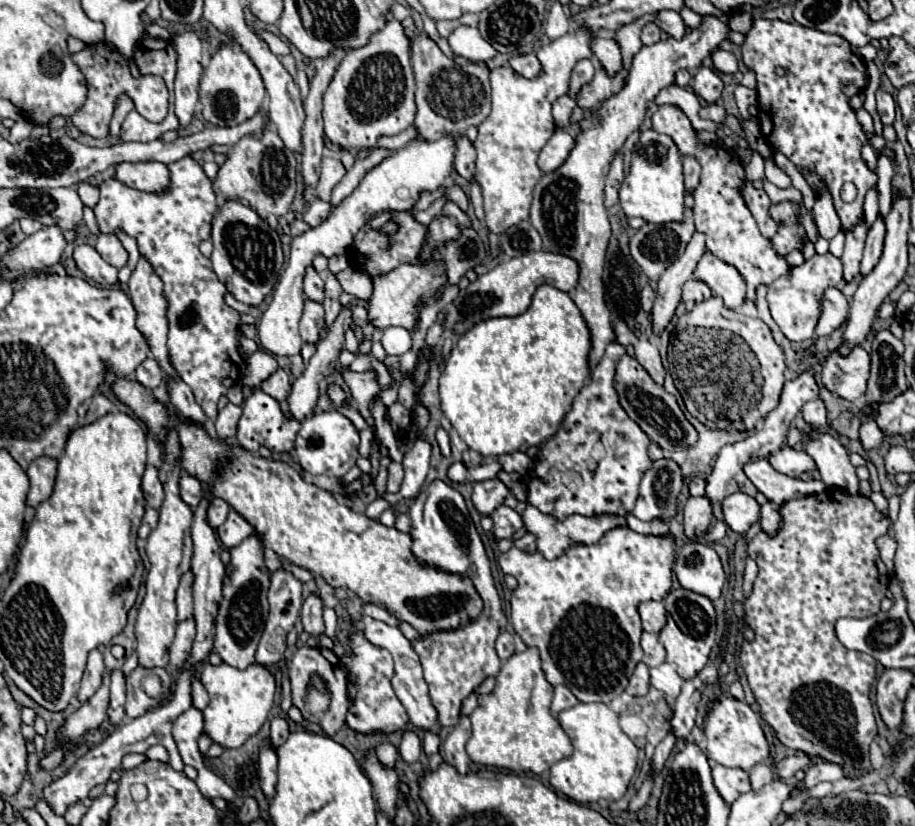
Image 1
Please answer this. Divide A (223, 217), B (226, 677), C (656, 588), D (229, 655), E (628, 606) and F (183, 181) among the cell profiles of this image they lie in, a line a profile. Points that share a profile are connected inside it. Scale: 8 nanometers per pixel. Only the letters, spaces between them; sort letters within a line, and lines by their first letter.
A
B
C E
D
F

